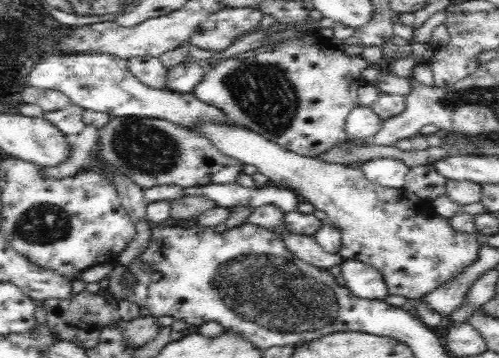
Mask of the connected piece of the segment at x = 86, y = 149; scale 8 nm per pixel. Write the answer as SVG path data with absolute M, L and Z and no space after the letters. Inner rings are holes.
M84 125L79 134L65 136L65 139L72 147L69 157L56 167L45 167L42 174L53 180L62 180L63 178L69 178L69 176L75 176L84 169L89 154L92 151L98 151L97 134L98 130L95 125Z

